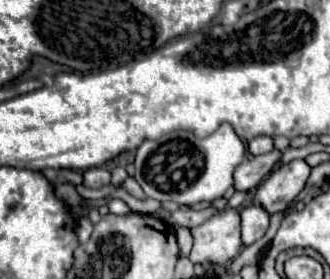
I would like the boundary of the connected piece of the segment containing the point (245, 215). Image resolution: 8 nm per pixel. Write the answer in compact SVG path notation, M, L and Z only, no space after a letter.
M249 205L241 211L241 241L243 247L249 247L251 243L255 243L257 239L261 239L265 235L269 227L269 213L261 207Z

